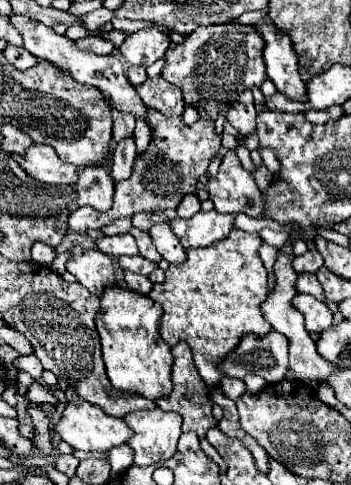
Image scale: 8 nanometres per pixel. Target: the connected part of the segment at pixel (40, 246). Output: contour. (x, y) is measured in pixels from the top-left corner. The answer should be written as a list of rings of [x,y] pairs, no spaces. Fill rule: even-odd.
[[[34,243],[32,245],[32,261],[36,261],[38,265],[50,265],[54,261],[56,253],[52,247],[46,247],[44,243]]]

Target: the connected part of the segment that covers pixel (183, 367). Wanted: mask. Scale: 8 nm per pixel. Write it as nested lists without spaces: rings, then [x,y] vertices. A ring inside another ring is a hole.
[[[178,343],[172,347],[172,355],[174,355],[174,367],[172,367],[172,383],[174,383],[174,389],[168,397],[162,397],[156,401],[156,405],[162,409],[162,411],[176,411],[184,417],[184,429],[186,431],[196,431],[200,437],[204,437],[204,433],[210,429],[210,427],[216,427],[216,419],[212,417],[212,401],[208,397],[208,387],[206,383],[202,381],[202,377],[198,375],[196,371],[196,365],[192,361],[192,353],[188,349],[188,345],[184,343]]]

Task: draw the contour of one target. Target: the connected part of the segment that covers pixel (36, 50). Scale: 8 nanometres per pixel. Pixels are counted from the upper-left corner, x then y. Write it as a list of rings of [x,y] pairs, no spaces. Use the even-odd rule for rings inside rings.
[[[10,15],[10,23],[22,33],[22,37],[24,37],[24,49],[30,51],[34,57],[46,59],[46,61],[54,63],[56,67],[70,71],[70,75],[76,81],[98,87],[104,95],[108,95],[114,101],[114,105],[120,111],[130,111],[134,117],[142,117],[144,121],[148,121],[146,119],[146,107],[140,103],[140,97],[138,97],[134,85],[124,77],[124,69],[122,69],[122,63],[120,63],[118,57],[114,57],[114,55],[84,53],[84,51],[76,49],[74,41],[70,41],[68,37],[58,35],[58,33],[54,33],[52,27],[46,27],[44,23],[34,21],[34,19],[28,19],[24,15]]]

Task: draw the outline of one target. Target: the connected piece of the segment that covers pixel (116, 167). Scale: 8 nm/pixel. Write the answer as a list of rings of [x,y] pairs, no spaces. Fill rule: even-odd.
[[[134,135],[122,139],[120,143],[116,143],[116,149],[112,153],[112,169],[110,169],[114,181],[122,181],[124,177],[130,177],[132,165],[134,165],[134,157],[136,157]]]

